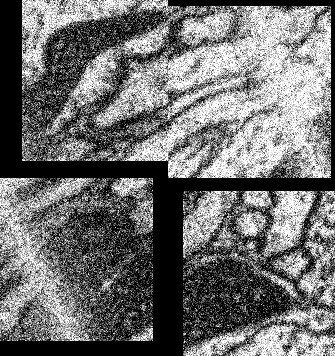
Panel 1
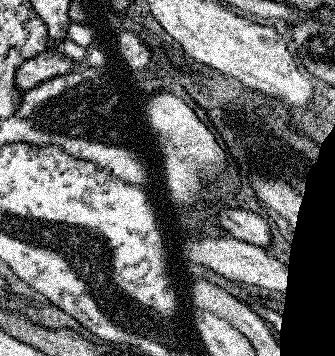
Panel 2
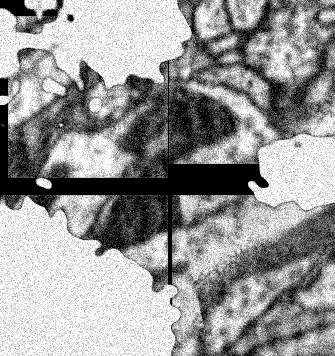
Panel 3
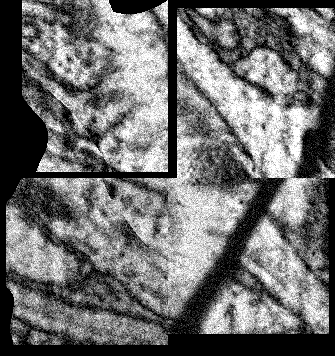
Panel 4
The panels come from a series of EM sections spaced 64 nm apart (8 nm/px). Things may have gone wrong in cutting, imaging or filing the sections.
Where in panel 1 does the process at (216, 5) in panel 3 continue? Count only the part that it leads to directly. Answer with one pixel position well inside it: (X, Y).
(257, 195)

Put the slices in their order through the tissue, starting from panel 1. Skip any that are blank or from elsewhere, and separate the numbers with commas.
1, 2, 3, 4

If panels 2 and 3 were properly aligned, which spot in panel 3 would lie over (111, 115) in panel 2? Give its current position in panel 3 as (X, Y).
(177, 128)

